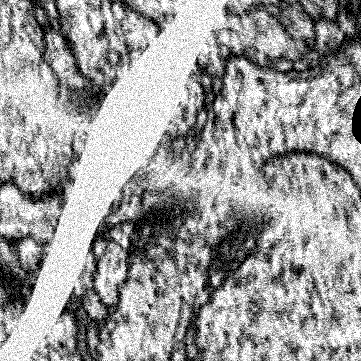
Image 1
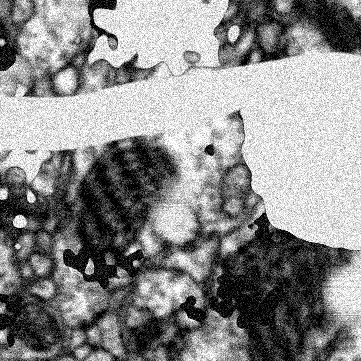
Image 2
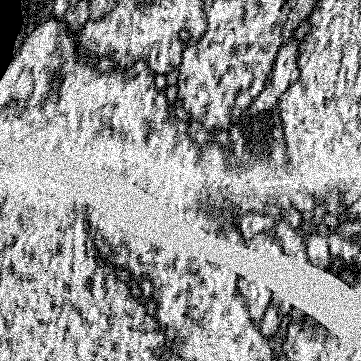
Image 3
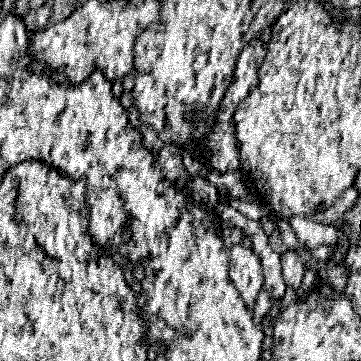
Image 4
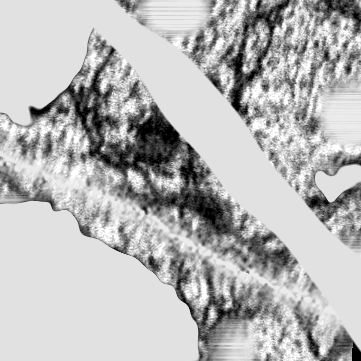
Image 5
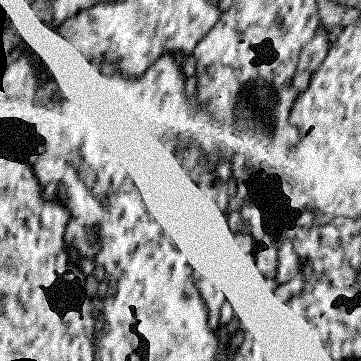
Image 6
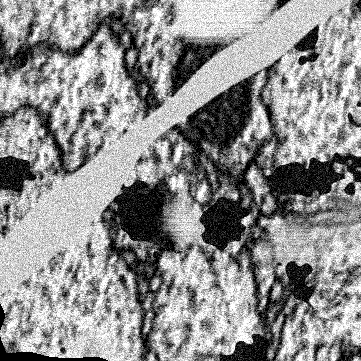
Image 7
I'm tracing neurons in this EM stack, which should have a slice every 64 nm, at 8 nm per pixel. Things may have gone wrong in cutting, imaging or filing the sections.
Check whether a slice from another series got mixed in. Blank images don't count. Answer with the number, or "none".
2

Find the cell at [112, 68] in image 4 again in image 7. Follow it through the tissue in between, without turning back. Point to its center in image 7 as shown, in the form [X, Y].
[58, 10]

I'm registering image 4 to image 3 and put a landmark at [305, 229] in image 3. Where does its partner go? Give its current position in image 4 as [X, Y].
[282, 247]

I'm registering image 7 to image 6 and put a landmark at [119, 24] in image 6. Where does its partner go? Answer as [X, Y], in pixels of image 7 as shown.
[53, 0]

